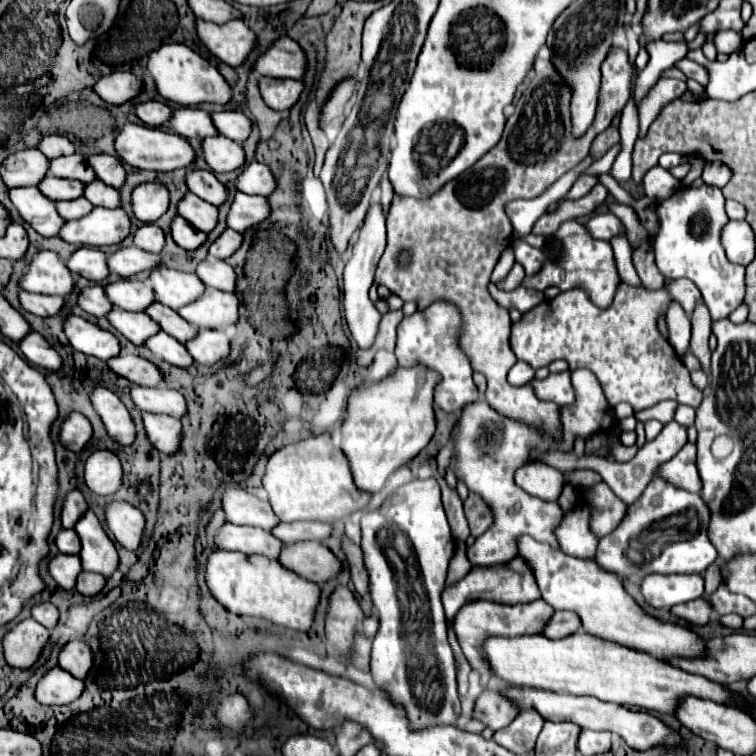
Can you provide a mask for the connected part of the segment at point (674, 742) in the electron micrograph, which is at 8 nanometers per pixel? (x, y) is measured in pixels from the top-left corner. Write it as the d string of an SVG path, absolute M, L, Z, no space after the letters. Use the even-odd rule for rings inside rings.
M511 687L507 689L507 695L521 707L529 709L535 707L547 721L573 721L581 729L591 729L591 731L611 731L621 735L629 747L637 751L647 751L657 745L667 745L671 749L681 745L679 733L669 729L661 719L647 711L635 711L629 707L621 707L617 703L605 703L593 697L577 697L577 695L567 695L567 693L551 693L551 691L541 691L533 687Z

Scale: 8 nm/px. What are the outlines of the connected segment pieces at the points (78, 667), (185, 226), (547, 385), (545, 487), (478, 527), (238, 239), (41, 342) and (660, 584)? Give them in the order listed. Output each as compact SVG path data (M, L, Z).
M73 641L59 653L59 665L77 679L87 679L93 667L93 651L85 641Z
M175 217L171 223L171 235L175 239L175 243L187 251L195 251L197 247L201 247L207 239L207 233L197 231L187 219L183 217Z
M551 373L547 379L533 379L529 383L541 401L553 401L557 405L571 405L575 401L573 385L571 385L571 373Z
M527 463L515 473L515 481L539 499L557 501L565 485L565 473L547 463Z
M469 493L467 501L465 501L465 517L467 517L469 529L471 529L471 537L479 537L481 533L485 533L485 529L489 529L493 525L491 509L485 505L487 503L479 495Z
M225 229L223 235L217 241L211 243L209 255L225 261L225 259L229 259L241 247L241 243L243 243L243 235L241 233L233 231L233 229Z
M31 333L27 335L21 343L19 349L23 351L23 355L33 363L39 365L47 371L59 371L63 367L63 361L59 357L59 353L39 335L39 333Z
M647 575L641 583L643 597L653 607L673 607L703 595L703 575Z

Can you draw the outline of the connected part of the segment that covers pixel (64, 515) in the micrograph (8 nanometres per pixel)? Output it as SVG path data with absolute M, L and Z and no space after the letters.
M71 491L63 503L63 511L61 511L61 523L65 529L73 529L77 519L81 519L81 515L87 511L87 503L85 497L81 495L81 491Z

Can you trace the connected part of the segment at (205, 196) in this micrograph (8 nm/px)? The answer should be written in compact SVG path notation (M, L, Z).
M193 171L187 175L187 185L189 191L193 191L197 197L201 197L203 201L219 207L227 201L229 189L217 181L217 177L209 171Z

